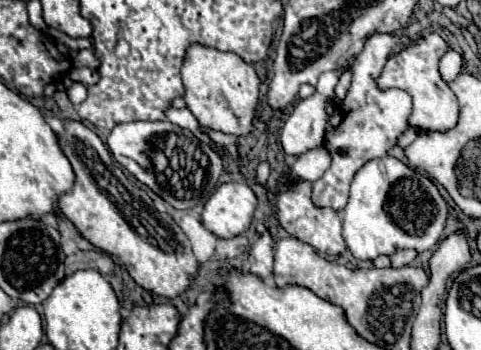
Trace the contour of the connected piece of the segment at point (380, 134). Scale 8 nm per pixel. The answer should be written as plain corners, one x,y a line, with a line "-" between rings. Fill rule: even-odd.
372,35
362,53
358,55
354,63
354,109
338,109
330,119
326,127
326,139
324,145
332,153
332,165
330,169
314,183
312,191
312,201
320,209
334,209
342,211
348,201
348,189
352,183
354,173
368,163
370,159
380,159
384,157
394,145
398,135
402,135
408,129
406,115
410,115
410,95
406,91
390,89
390,91
378,91
374,79
378,77
378,71
382,71
382,63
394,51
402,51
406,43
416,43
406,37
396,37
396,35

